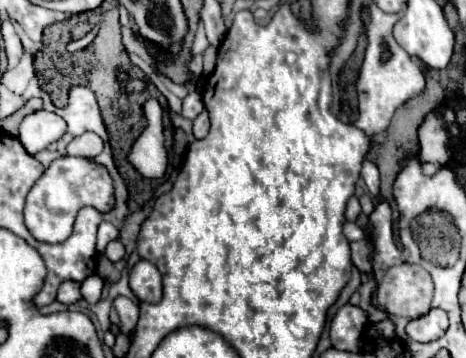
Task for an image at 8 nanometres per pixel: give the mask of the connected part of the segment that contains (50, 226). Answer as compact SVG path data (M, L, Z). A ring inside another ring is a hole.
M58 157L34 183L24 207L24 223L34 239L42 243L62 243L72 235L72 225L82 207L94 207L100 213L114 209L114 179L106 167L84 157Z

